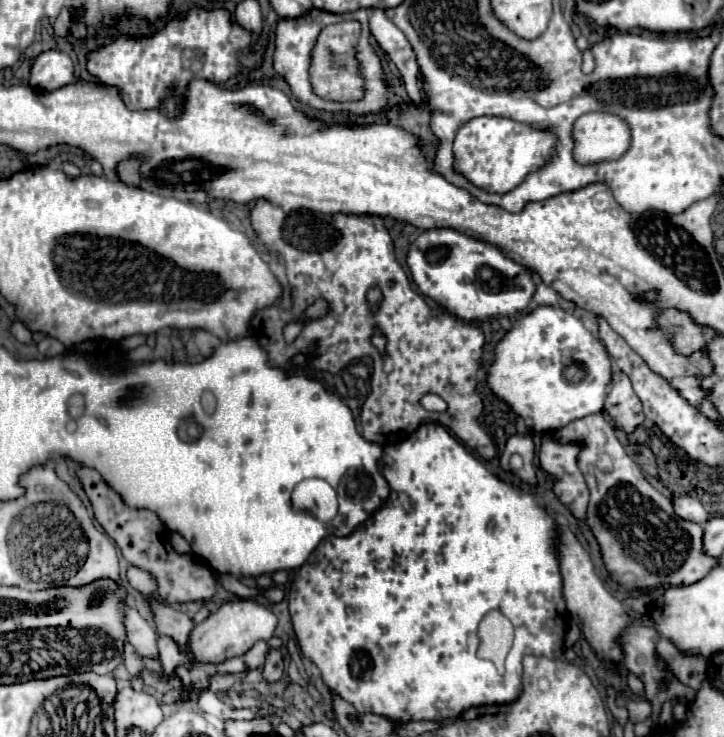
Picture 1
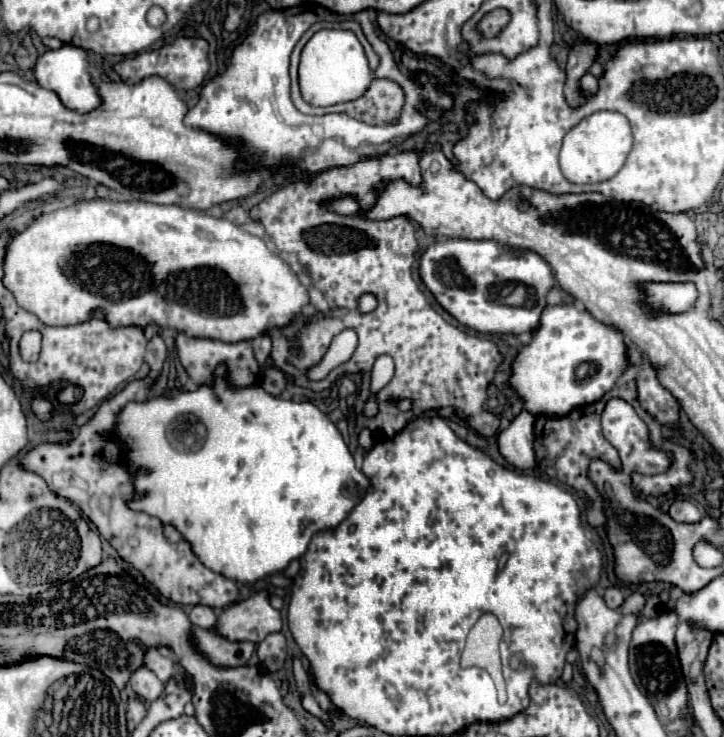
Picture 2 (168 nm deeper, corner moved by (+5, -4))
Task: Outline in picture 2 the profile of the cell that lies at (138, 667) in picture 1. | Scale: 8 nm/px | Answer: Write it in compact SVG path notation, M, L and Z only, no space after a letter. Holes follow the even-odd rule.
M145 666L137 668L131 674L129 686L135 690L135 694L139 694L147 702L153 702L163 692L163 682L151 670L147 670Z

